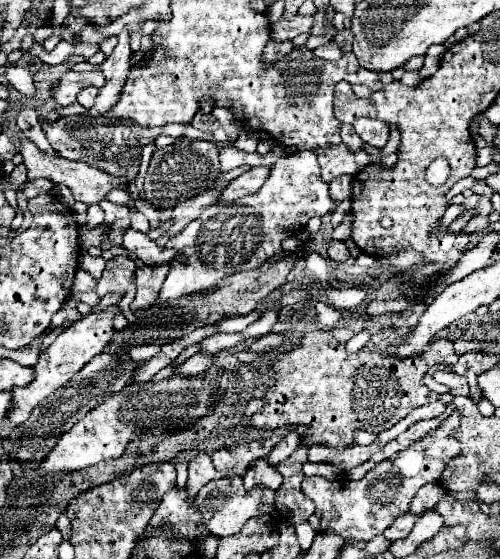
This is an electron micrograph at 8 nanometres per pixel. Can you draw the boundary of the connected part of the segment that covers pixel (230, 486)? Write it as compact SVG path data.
M226 476L226 478L212 480L206 486L202 486L198 496L196 496L196 504L198 504L198 508L200 508L202 516L204 516L204 524L218 538L240 532L244 522L248 518L252 518L252 516L274 514L274 510L276 510L274 502L276 502L276 490L270 490L270 488L266 488L262 484L254 486L252 490L246 490L240 476L232 476L232 478Z

